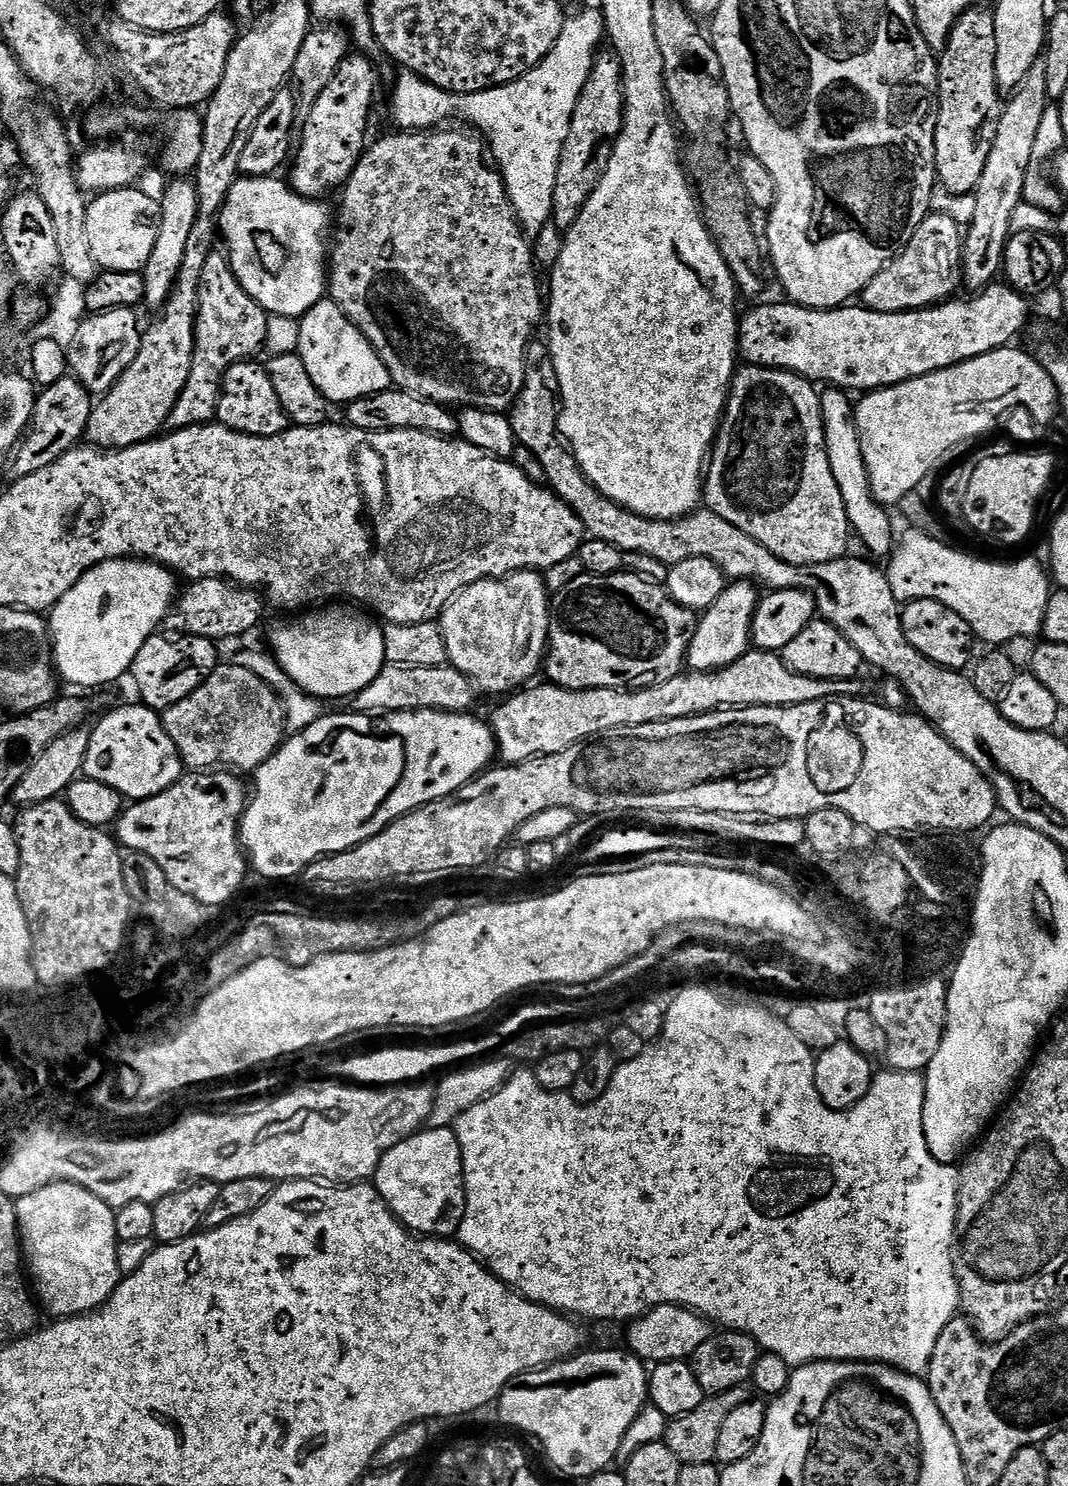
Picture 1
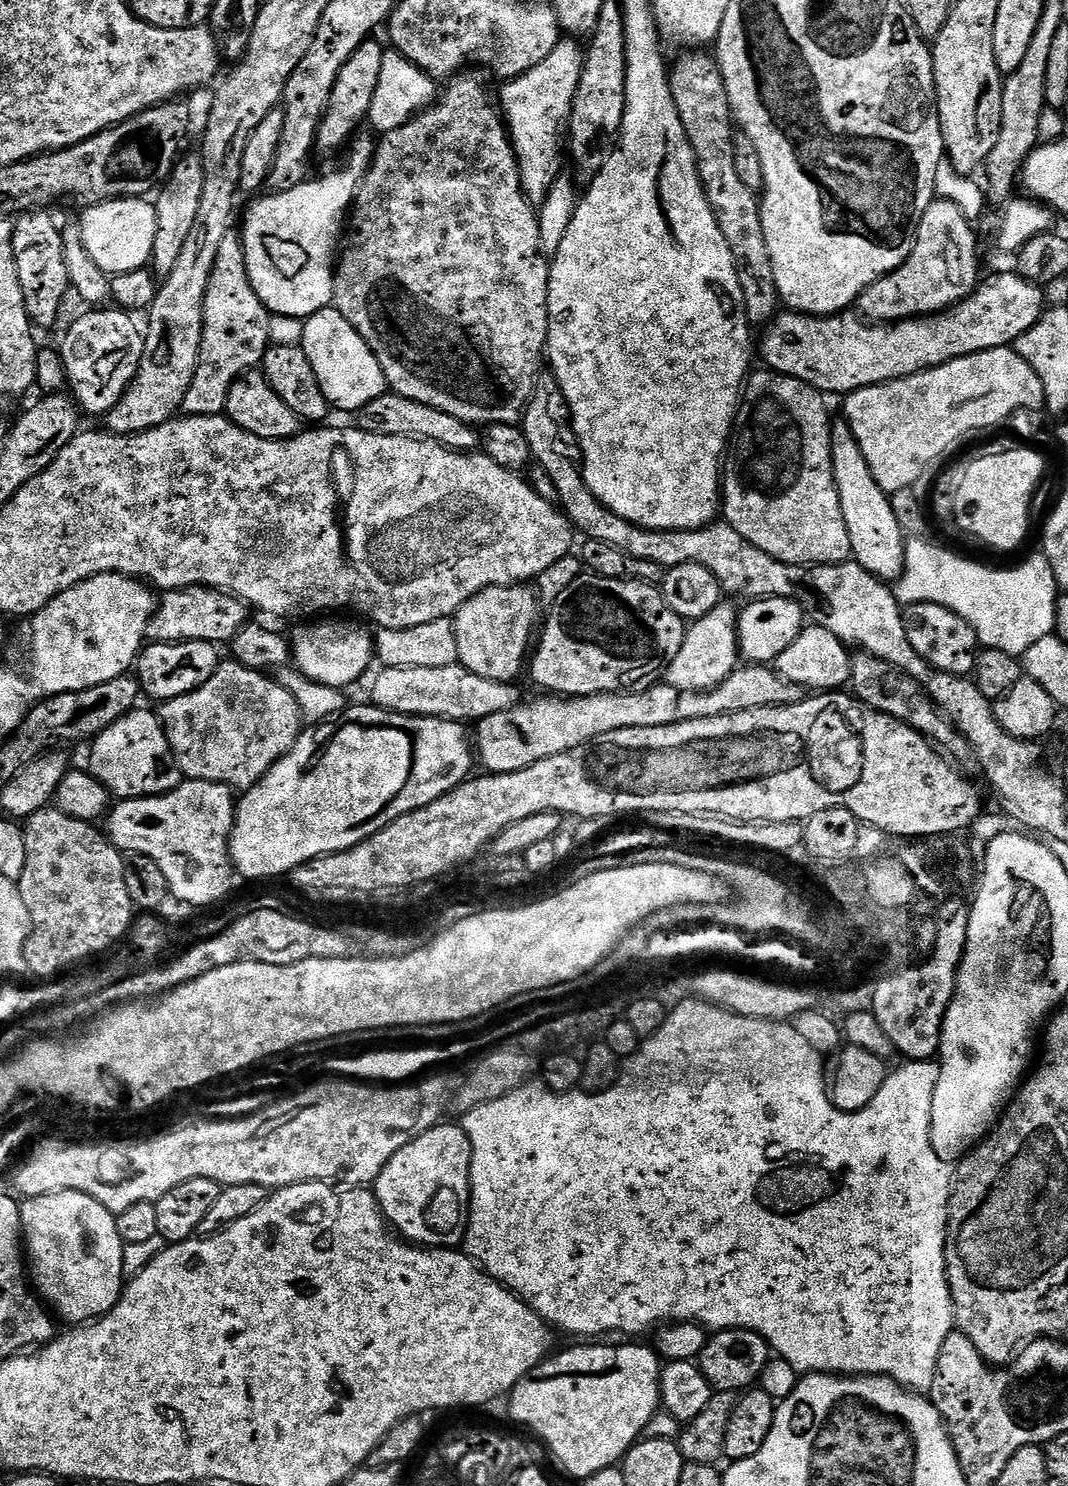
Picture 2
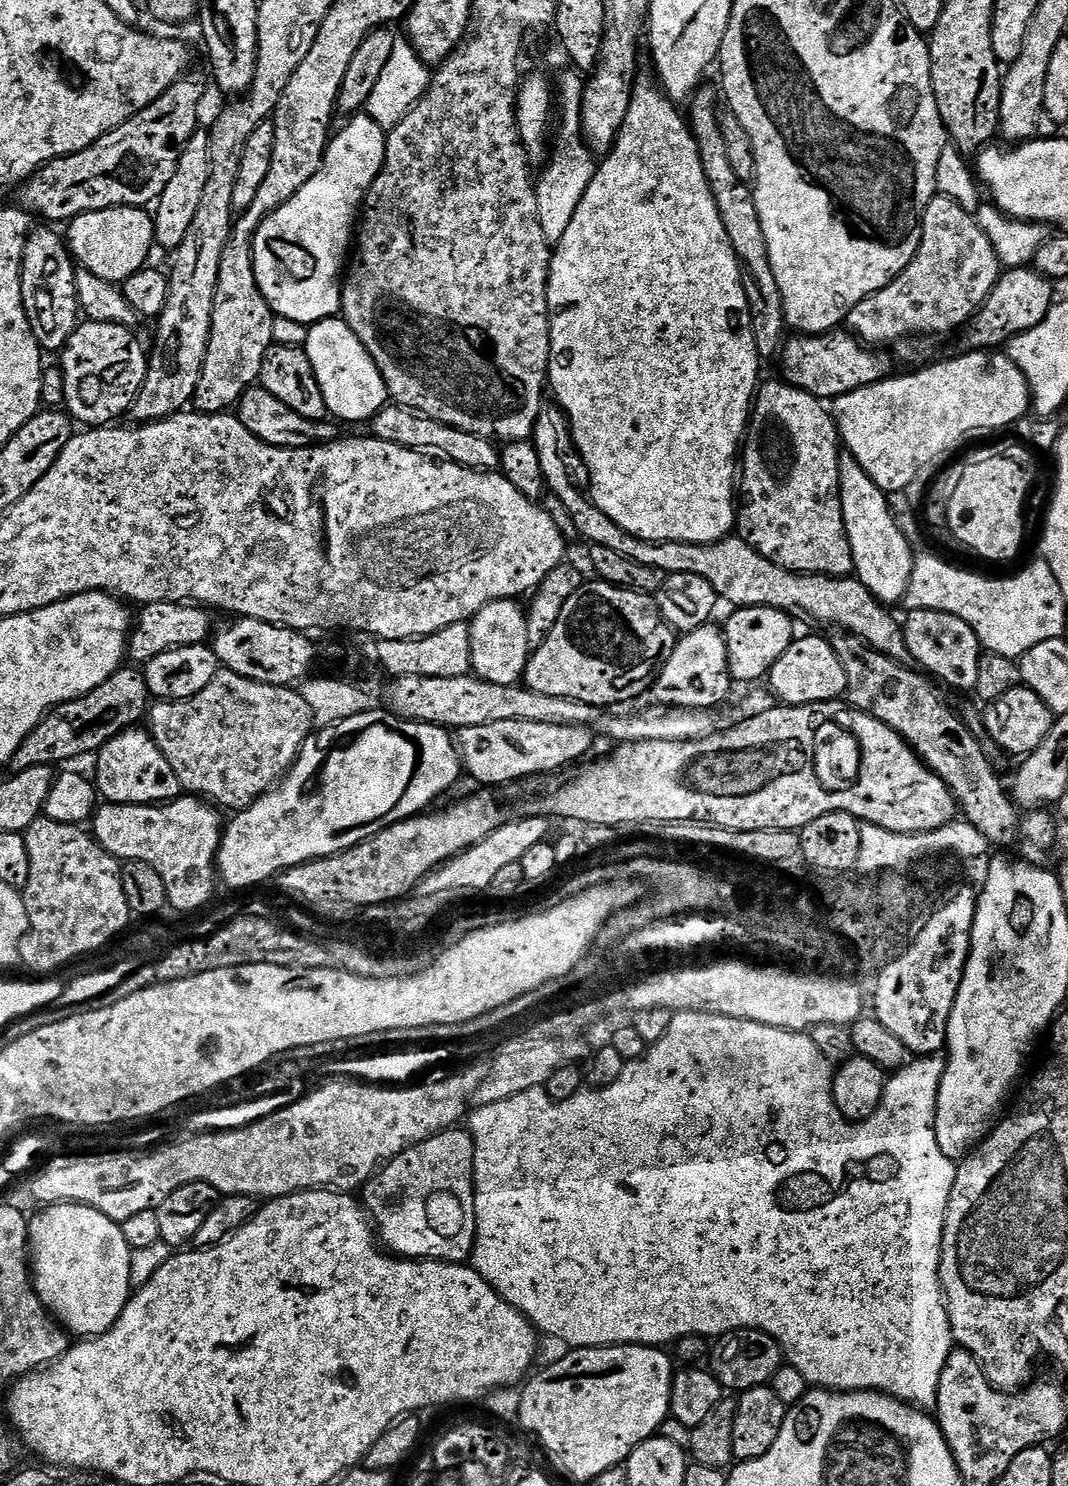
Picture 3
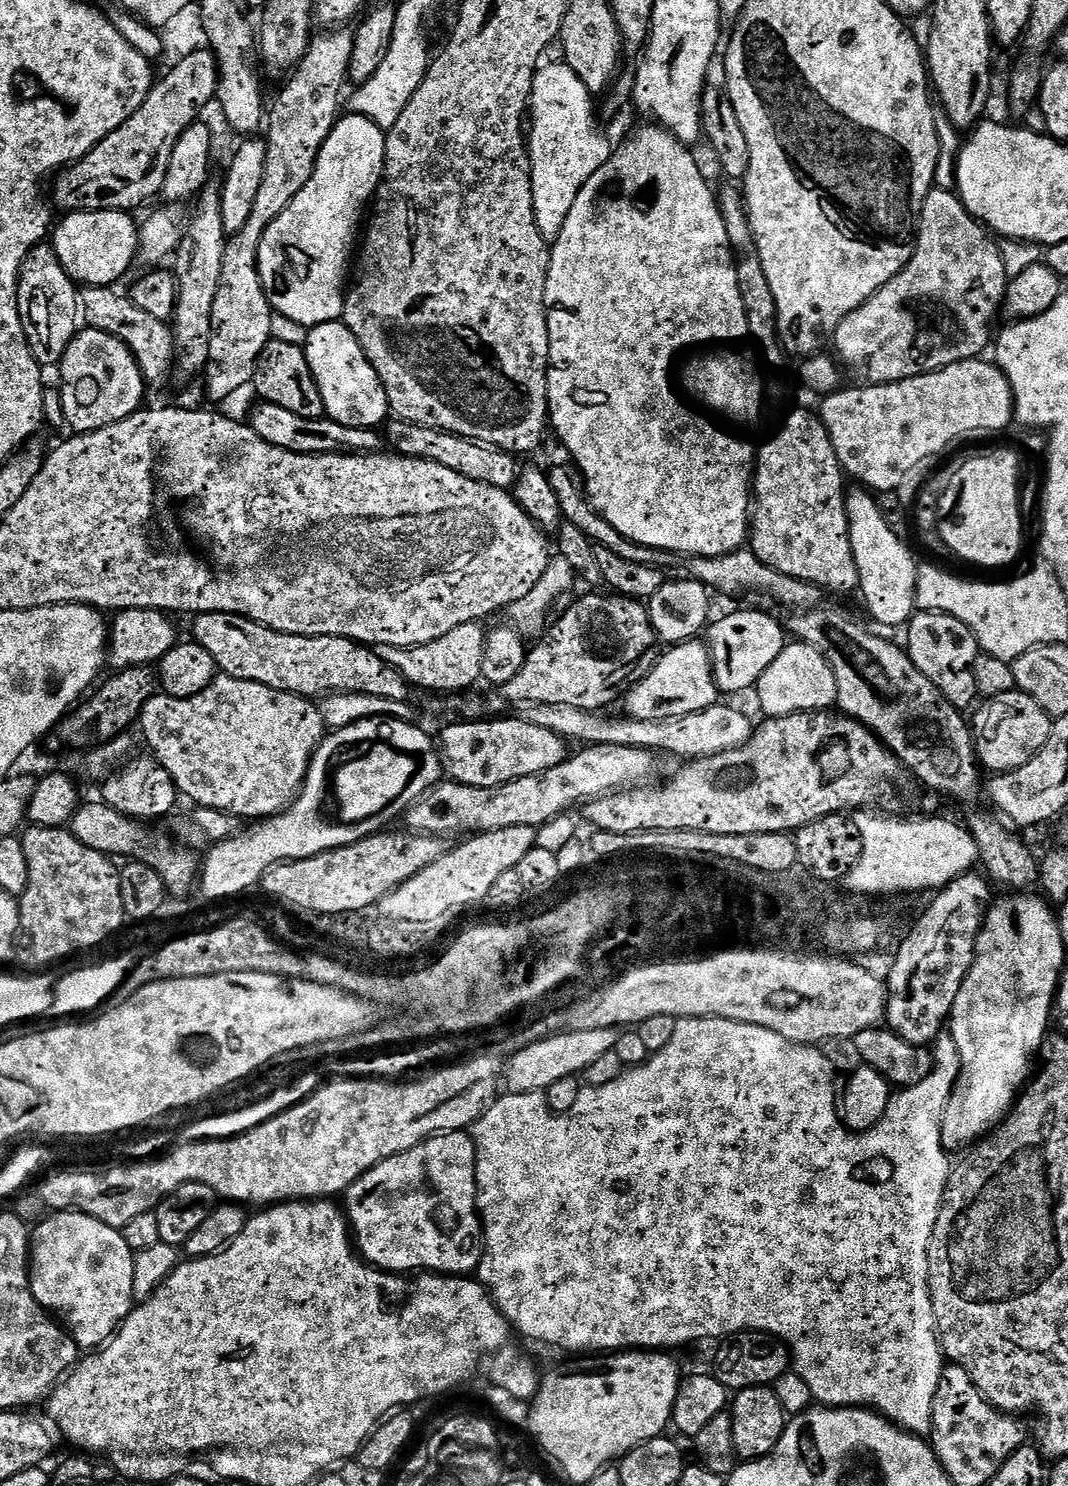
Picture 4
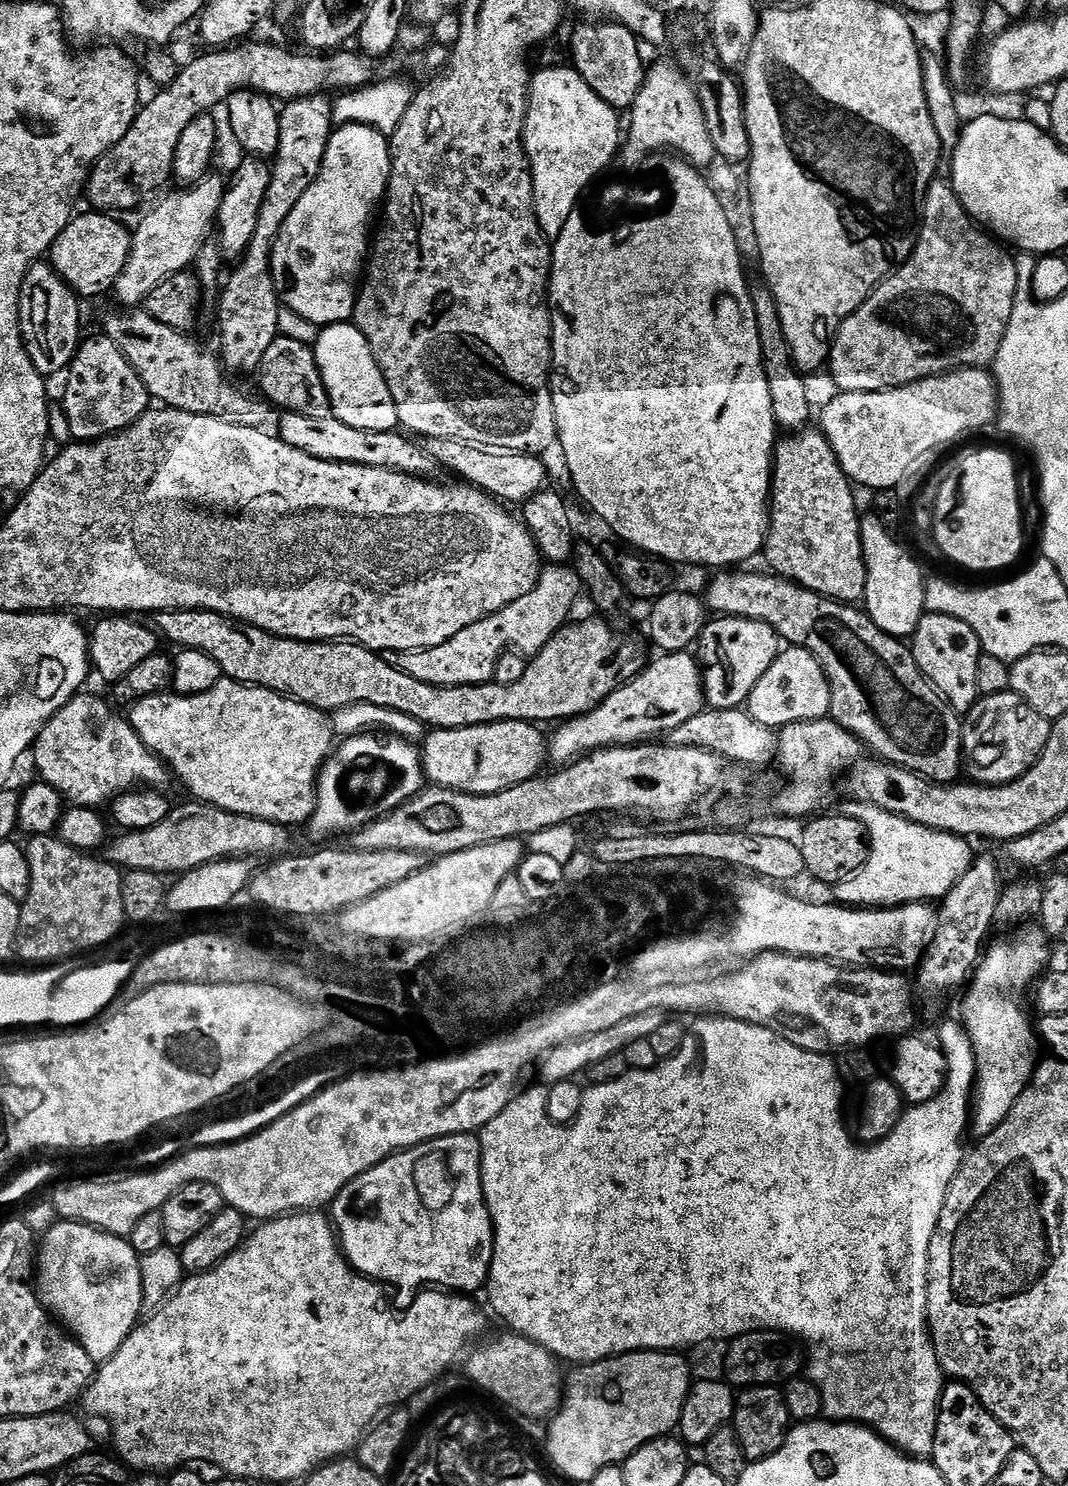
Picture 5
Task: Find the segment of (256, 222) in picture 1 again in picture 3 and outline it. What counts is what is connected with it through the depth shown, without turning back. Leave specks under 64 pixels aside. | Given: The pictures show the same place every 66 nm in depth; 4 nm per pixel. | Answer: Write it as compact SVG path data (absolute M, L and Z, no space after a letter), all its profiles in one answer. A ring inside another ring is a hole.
M352 114L347 120L348 125L329 139L328 147L324 150L324 162L314 178L310 178L310 182L306 182L306 186L302 186L302 190L298 190L294 198L265 217L252 236L252 265L260 293L276 316L290 318L305 326L333 319L340 312L342 269L354 240L358 213L364 202L364 194L380 171L386 154L388 138L386 130L378 126L378 122L374 122L366 114Z

